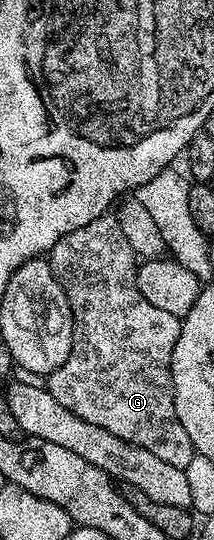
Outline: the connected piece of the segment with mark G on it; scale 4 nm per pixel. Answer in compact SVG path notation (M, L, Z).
M107 213L96 217L96 221L88 221L88 225L80 229L72 229L72 233L56 241L48 253L48 262L68 297L74 318L74 340L68 361L64 361L64 365L45 380L46 390L60 401L60 405L64 405L64 409L76 413L76 417L148 449L148 453L156 453L156 457L160 457L160 461L168 461L168 465L186 468L196 452L188 433L184 433L184 425L180 425L180 417L176 417L170 372L172 349L176 349L176 341L180 337L182 319L172 313L164 313L164 309L156 309L156 305L149 303L140 293L139 264L117 218Z

